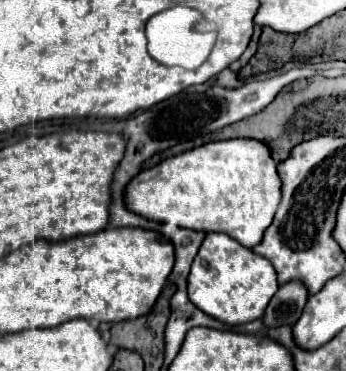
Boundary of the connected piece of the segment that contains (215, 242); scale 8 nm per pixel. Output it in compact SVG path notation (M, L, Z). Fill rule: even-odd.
M224 233L206 235L188 275L188 299L202 313L222 321L224 325L250 323L262 317L276 291L276 271L268 259L252 253Z

